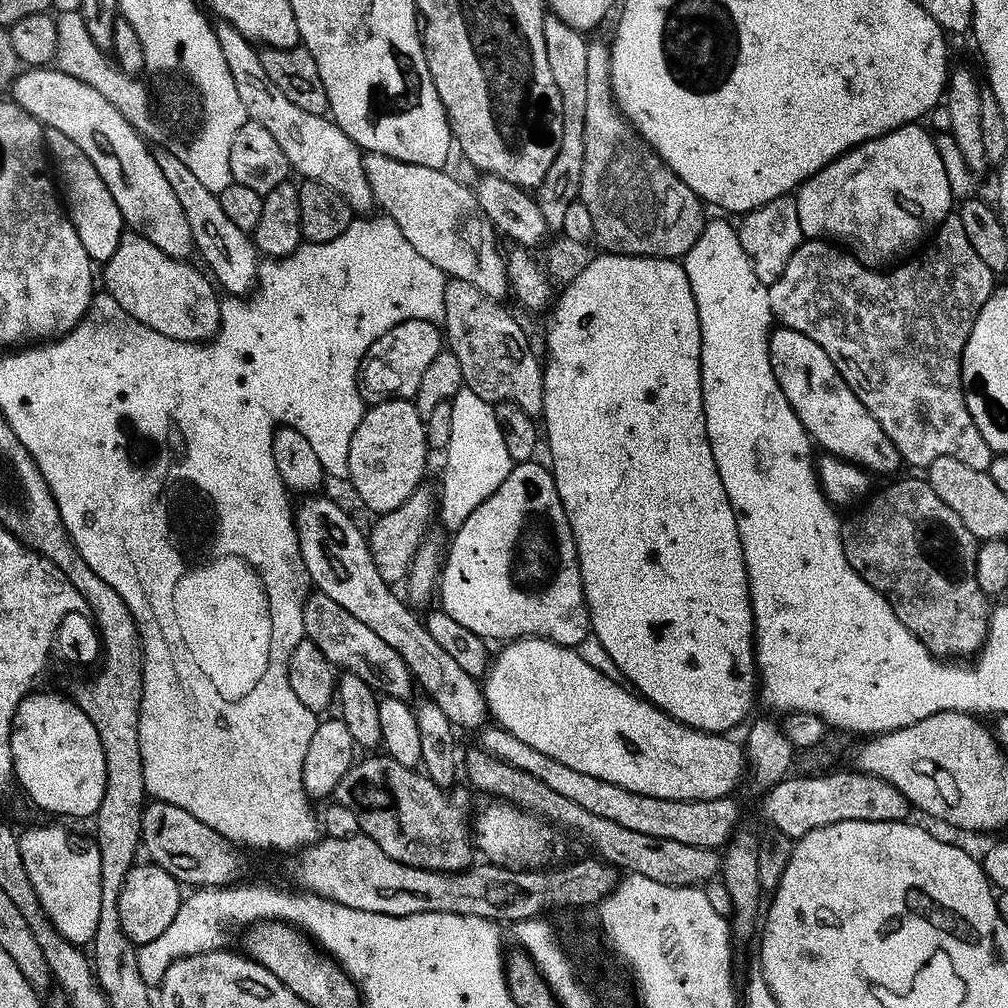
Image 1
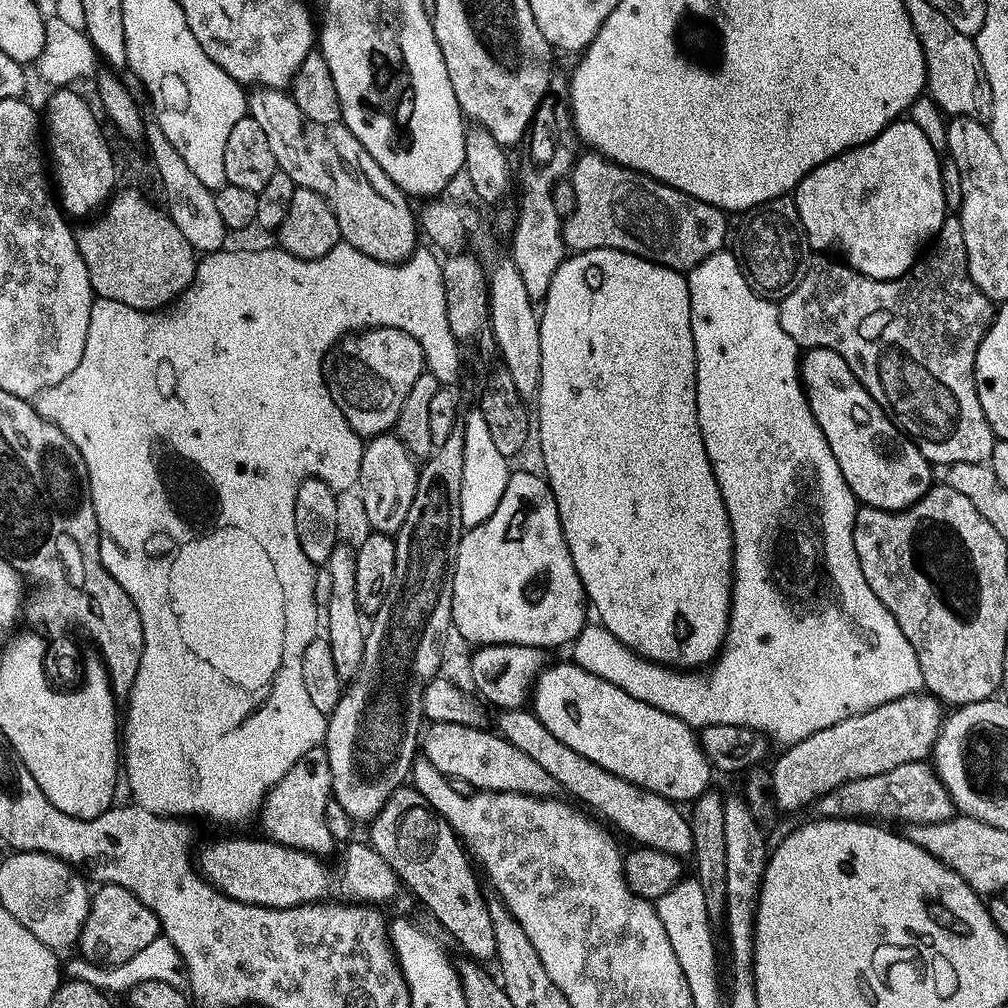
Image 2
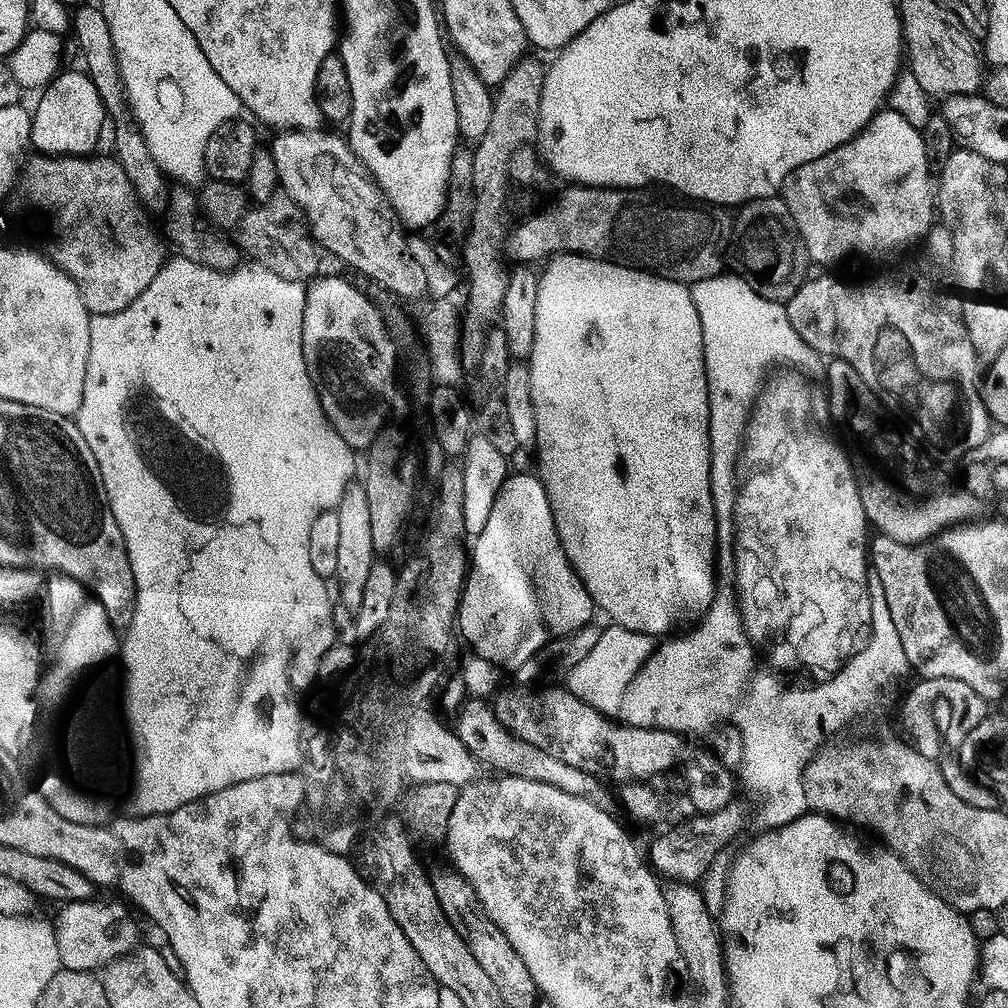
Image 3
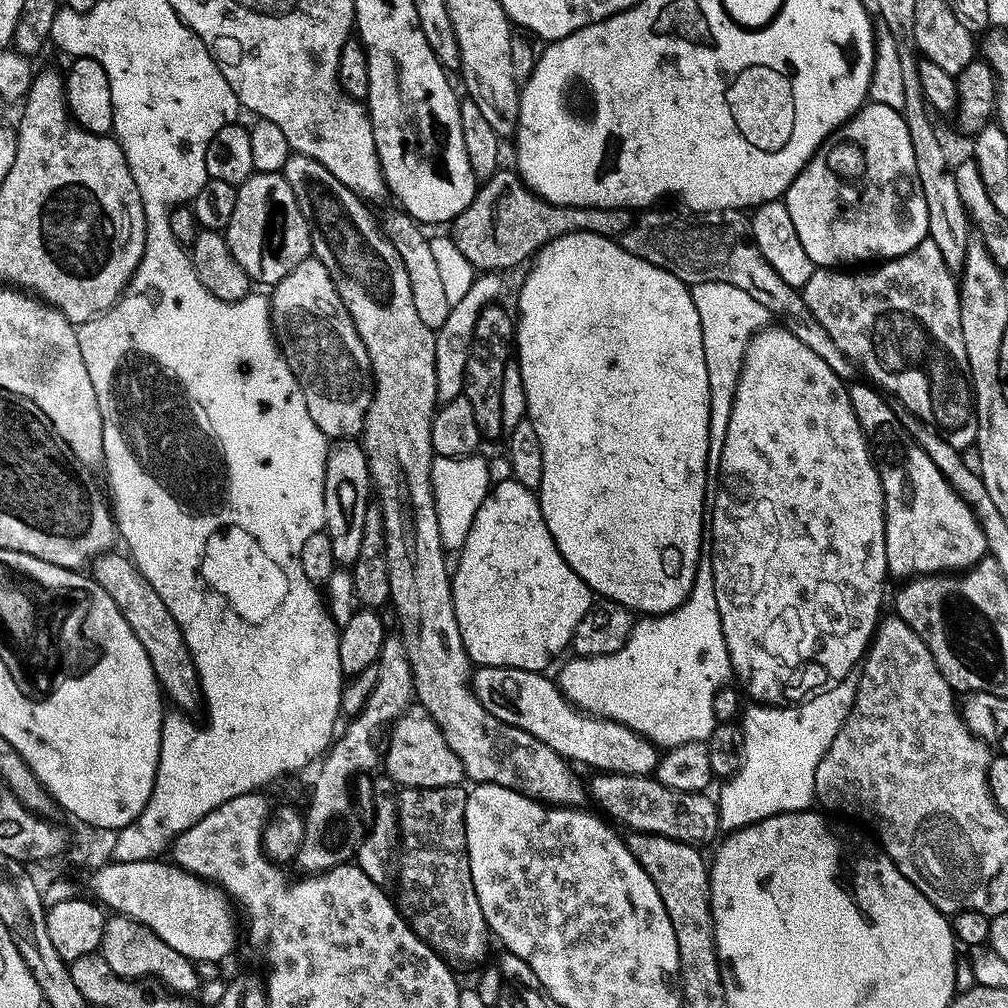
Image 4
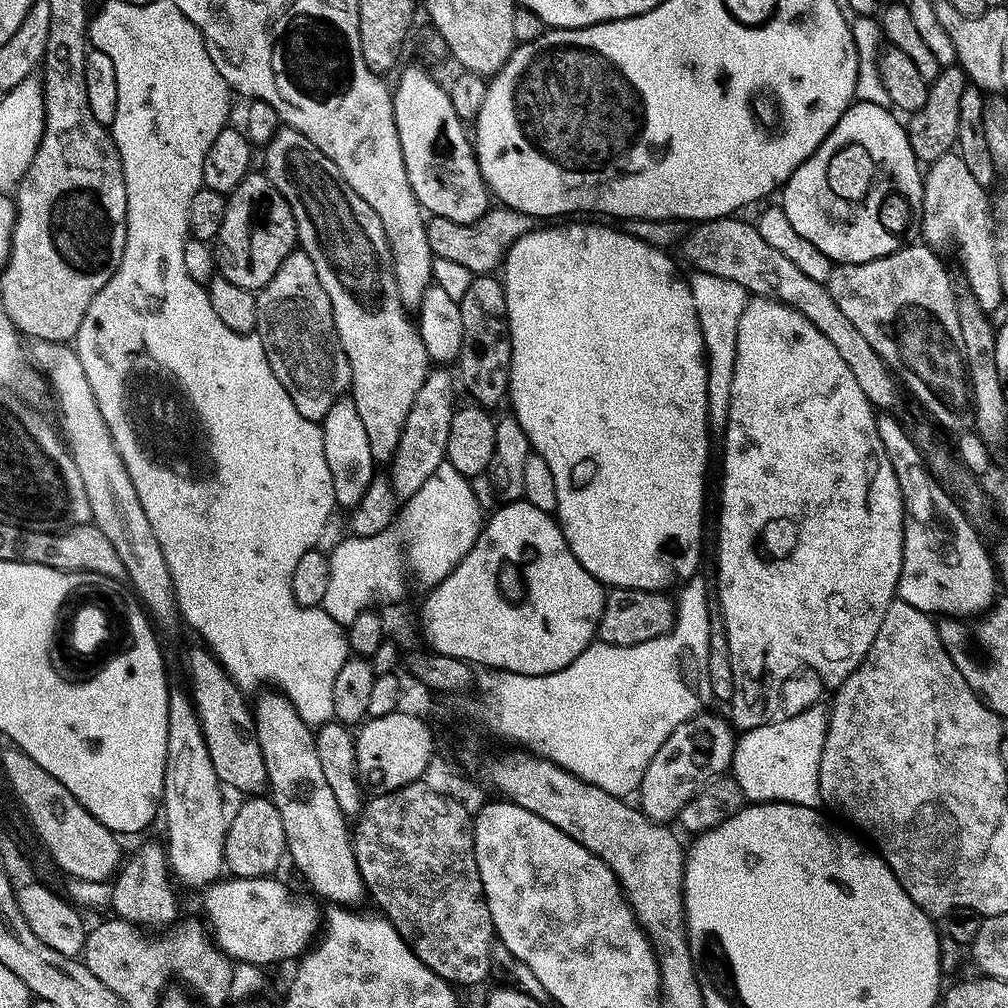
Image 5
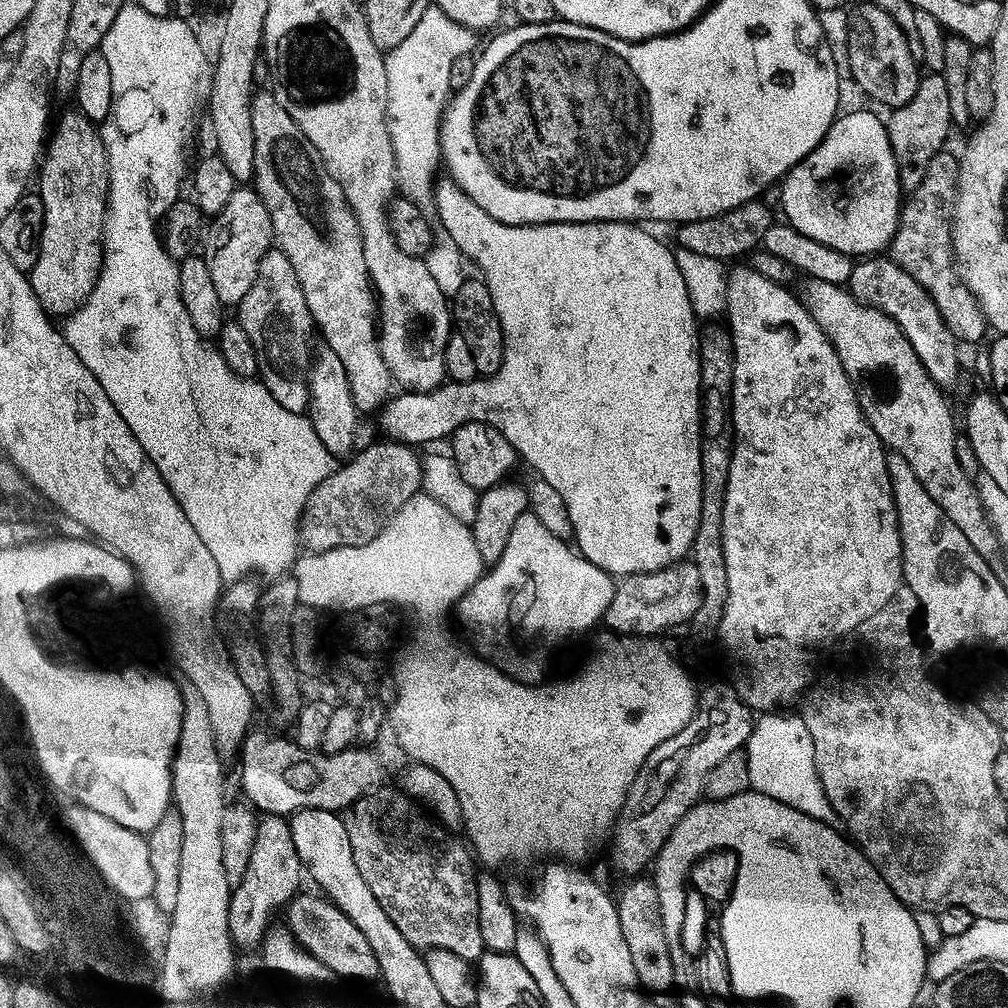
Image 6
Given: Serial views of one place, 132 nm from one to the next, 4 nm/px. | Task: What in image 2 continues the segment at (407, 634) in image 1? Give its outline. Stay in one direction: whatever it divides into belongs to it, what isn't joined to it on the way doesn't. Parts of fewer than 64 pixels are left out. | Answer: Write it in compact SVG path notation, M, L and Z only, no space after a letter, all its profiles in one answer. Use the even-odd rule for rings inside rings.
M527 707L510 708L499 713L500 728L499 735L505 740L509 740L522 754L530 754L550 778L561 788L569 792L569 797L575 798L581 805L589 804L593 808L593 813L601 812L605 816L603 819L617 833L625 832L630 839L636 840L637 845L654 850L669 852L677 858L684 858L684 855L691 855L695 849L692 836L691 821L687 815L679 812L677 805L664 796L656 792L648 792L645 788L639 788L638 785L624 780L620 776L610 774L602 766L590 762L582 754L570 750L564 742L558 742L546 726L536 716L535 711ZM572 795L572 796L571 796ZM580 800L581 801L580 801ZM584 803L584 804L583 804ZM596 811L596 812L595 812ZM608 820L609 821L608 821ZM612 824L613 825L612 825ZM616 828L617 829L616 829ZM620 831L620 832L619 832Z

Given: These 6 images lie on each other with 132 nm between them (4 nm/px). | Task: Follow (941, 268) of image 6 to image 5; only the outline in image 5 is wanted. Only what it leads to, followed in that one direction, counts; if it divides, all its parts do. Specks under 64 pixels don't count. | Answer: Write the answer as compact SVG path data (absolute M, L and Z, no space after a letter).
M947 152L942 158L938 158L933 164L927 165L924 177L924 201L920 211L920 223L918 232L921 232L923 243L933 250L940 250L940 247L951 238L960 247L960 264L964 267L964 276L968 279L970 295L975 303L987 314L994 313L1000 304L1002 293L1000 290L1000 262L997 249L994 247L994 232L988 229L988 216L984 213L984 194L986 188L978 184L978 181L970 175L970 169L966 162L955 152Z

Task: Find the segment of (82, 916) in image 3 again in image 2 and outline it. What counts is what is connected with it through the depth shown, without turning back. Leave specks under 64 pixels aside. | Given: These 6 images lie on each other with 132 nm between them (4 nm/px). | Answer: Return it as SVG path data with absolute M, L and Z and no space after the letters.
M101 884L91 893L88 906L88 917L80 931L78 941L79 955L95 964L114 965L126 962L138 954L138 950L146 950L150 942L154 942L161 935L158 918L145 904L138 902L138 898L130 890L126 890L117 884Z

